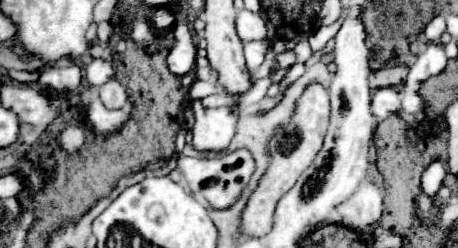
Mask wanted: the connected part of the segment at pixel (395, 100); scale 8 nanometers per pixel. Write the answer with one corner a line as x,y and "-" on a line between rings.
387,86
387,88
377,88
371,98
371,112
373,116
381,122
387,116
395,114
401,110
401,98
399,98
399,88

